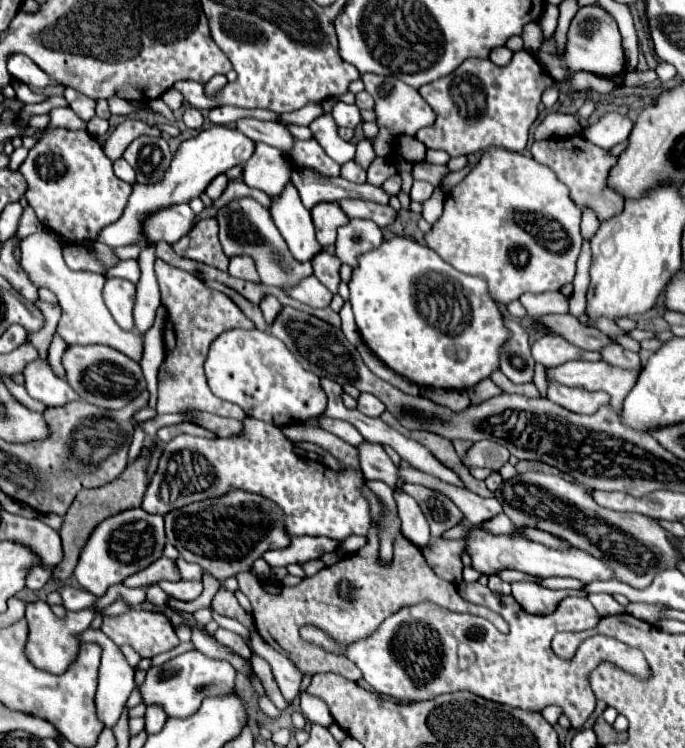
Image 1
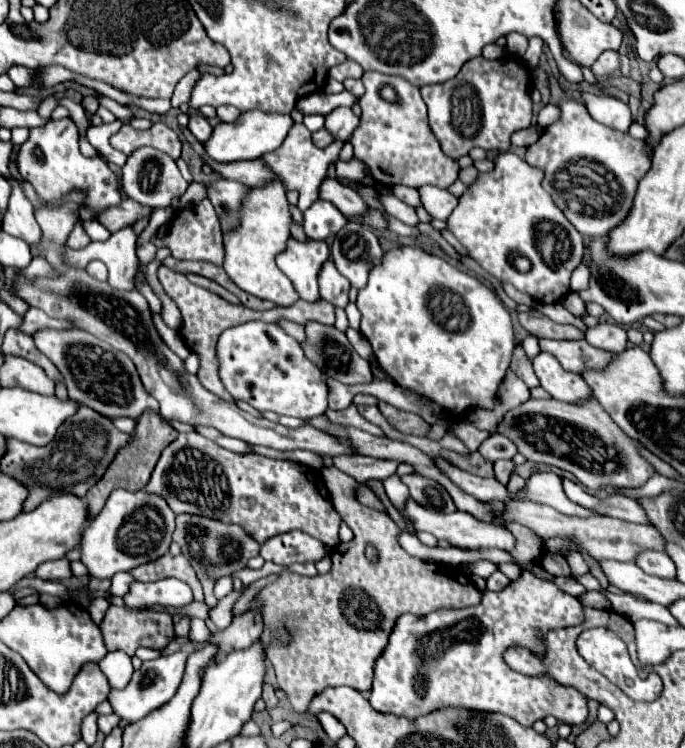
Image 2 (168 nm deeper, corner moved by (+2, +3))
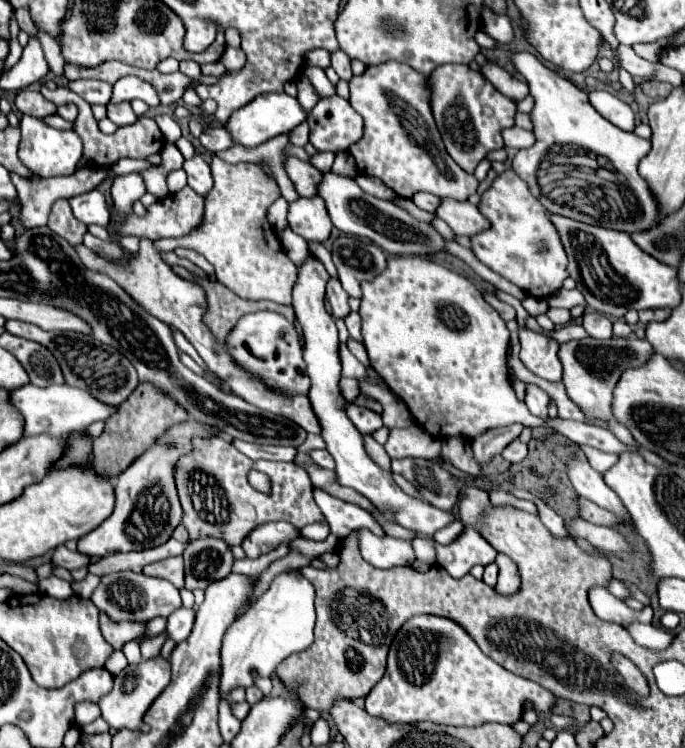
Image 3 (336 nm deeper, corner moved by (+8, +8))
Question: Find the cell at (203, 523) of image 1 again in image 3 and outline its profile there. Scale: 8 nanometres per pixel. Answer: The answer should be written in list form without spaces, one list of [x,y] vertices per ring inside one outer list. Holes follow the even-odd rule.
[[[197,539],[197,547],[189,547],[185,551],[185,589],[193,591],[193,589],[205,589],[209,583],[219,581],[223,577],[227,577],[231,573],[231,565],[233,565],[233,555],[229,551],[229,545],[217,539]]]

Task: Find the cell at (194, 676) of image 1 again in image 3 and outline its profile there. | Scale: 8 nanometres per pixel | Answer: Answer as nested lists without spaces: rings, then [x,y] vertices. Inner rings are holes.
[[[155,657],[149,661],[141,661],[137,665],[129,665],[125,671],[121,671],[115,677],[115,687],[101,697],[97,703],[101,709],[101,717],[109,723],[111,729],[133,729],[133,731],[145,731],[143,715],[149,709],[149,705],[159,697],[159,693],[169,685],[171,679],[171,669],[169,661],[163,657]]]

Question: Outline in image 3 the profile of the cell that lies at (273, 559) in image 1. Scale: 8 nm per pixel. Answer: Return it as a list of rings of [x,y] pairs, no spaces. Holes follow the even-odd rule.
[[[273,521],[273,523],[265,523],[265,525],[259,525],[257,529],[253,529],[253,533],[249,533],[249,537],[245,537],[241,547],[249,559],[255,559],[255,557],[275,549],[281,541],[295,539],[297,535],[299,535],[299,531],[293,525],[289,525],[285,521]]]

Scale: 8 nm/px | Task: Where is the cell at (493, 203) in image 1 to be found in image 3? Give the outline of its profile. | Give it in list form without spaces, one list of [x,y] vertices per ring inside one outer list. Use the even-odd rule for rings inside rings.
[[[511,169],[501,173],[483,193],[479,209],[491,221],[487,231],[471,237],[473,253],[481,263],[515,283],[527,295],[539,299],[549,297],[563,287],[563,281],[567,279],[567,255],[545,207],[529,193],[525,181]]]

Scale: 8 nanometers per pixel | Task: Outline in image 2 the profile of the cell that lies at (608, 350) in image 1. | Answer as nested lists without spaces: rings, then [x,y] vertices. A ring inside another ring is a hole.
[[[599,324],[585,332],[585,340],[601,350],[607,352],[623,352],[627,348],[627,332],[617,324]]]

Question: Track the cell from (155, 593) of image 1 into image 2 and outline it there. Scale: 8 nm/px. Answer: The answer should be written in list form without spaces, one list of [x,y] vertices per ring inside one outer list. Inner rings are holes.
[[[115,574],[113,578],[111,578],[111,594],[113,596],[123,596],[123,594],[127,594],[127,586],[131,586],[131,576],[129,574]]]

